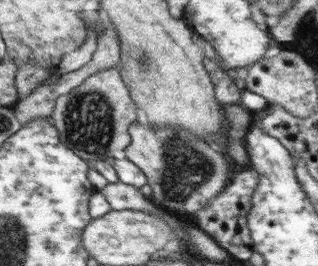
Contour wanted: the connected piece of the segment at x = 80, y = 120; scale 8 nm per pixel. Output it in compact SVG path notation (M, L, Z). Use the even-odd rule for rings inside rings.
M118 66L108 70L98 70L73 89L68 95L56 100L56 110L52 110L52 124L59 132L62 143L76 156L88 163L113 161L123 158L124 148L129 144L128 126L139 120L139 114L130 100L126 82Z

